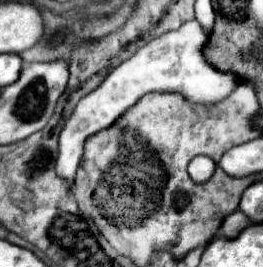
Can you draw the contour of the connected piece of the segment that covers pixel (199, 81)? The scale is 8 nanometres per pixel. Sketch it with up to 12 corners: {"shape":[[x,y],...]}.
{"shape":[[197,20],[167,32],[79,100],[57,174],[75,180],[85,140],[149,92],[217,104],[235,86],[203,58]]}

